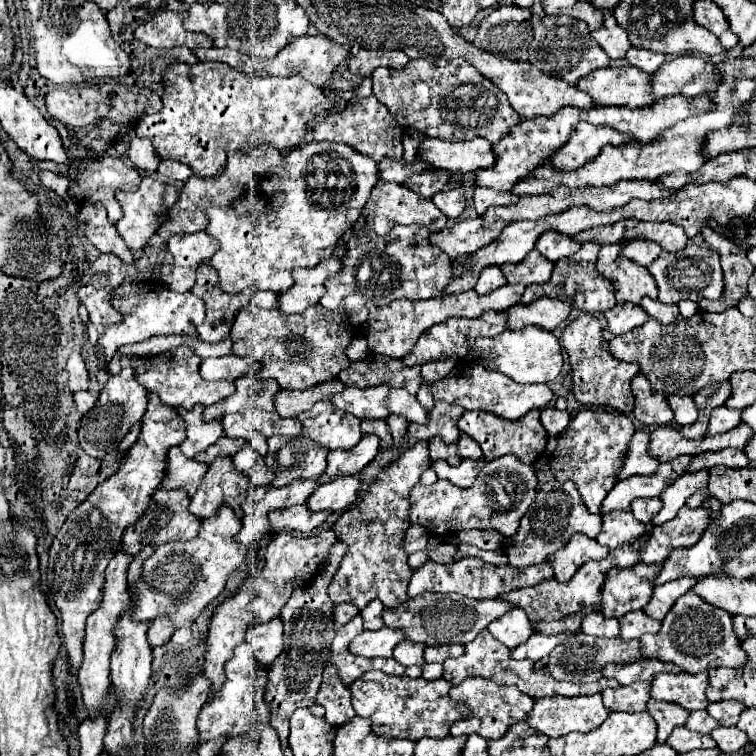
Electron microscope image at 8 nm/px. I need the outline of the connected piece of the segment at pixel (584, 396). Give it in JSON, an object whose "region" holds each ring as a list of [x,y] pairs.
{"region":[[[583,314],[563,330],[561,336],[571,364],[571,380],[573,380],[573,396],[577,402],[585,406],[611,406],[619,412],[633,410],[633,394],[631,394],[631,380],[639,372],[637,364],[625,364],[615,360],[609,350],[605,348],[605,340],[601,334],[601,324],[595,316]]]}

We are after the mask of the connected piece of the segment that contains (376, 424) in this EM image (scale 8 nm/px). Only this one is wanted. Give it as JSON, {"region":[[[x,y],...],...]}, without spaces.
{"region":[[[361,420],[361,430],[363,430],[363,434],[367,434],[367,432],[377,434],[381,438],[381,448],[391,446],[391,434],[389,434],[385,420]]]}

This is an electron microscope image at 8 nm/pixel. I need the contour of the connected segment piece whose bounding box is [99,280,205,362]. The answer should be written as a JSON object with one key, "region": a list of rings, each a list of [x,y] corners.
{"region":[[[159,280],[151,282],[125,282],[119,284],[113,294],[111,294],[111,304],[119,314],[123,316],[121,322],[107,326],[105,336],[99,338],[99,350],[103,352],[105,360],[109,362],[115,352],[125,346],[125,344],[135,344],[143,342],[151,336],[161,336],[161,334],[187,334],[197,338],[197,324],[205,320],[205,304],[201,298],[193,296],[191,292],[173,292],[165,288]]]}

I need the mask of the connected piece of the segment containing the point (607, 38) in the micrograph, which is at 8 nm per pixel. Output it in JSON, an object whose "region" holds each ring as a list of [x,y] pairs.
{"region":[[[603,12],[603,28],[593,30],[591,36],[613,60],[625,58],[627,50],[631,48],[627,36],[625,36],[625,30],[617,24],[617,20],[613,20],[611,12]]]}

